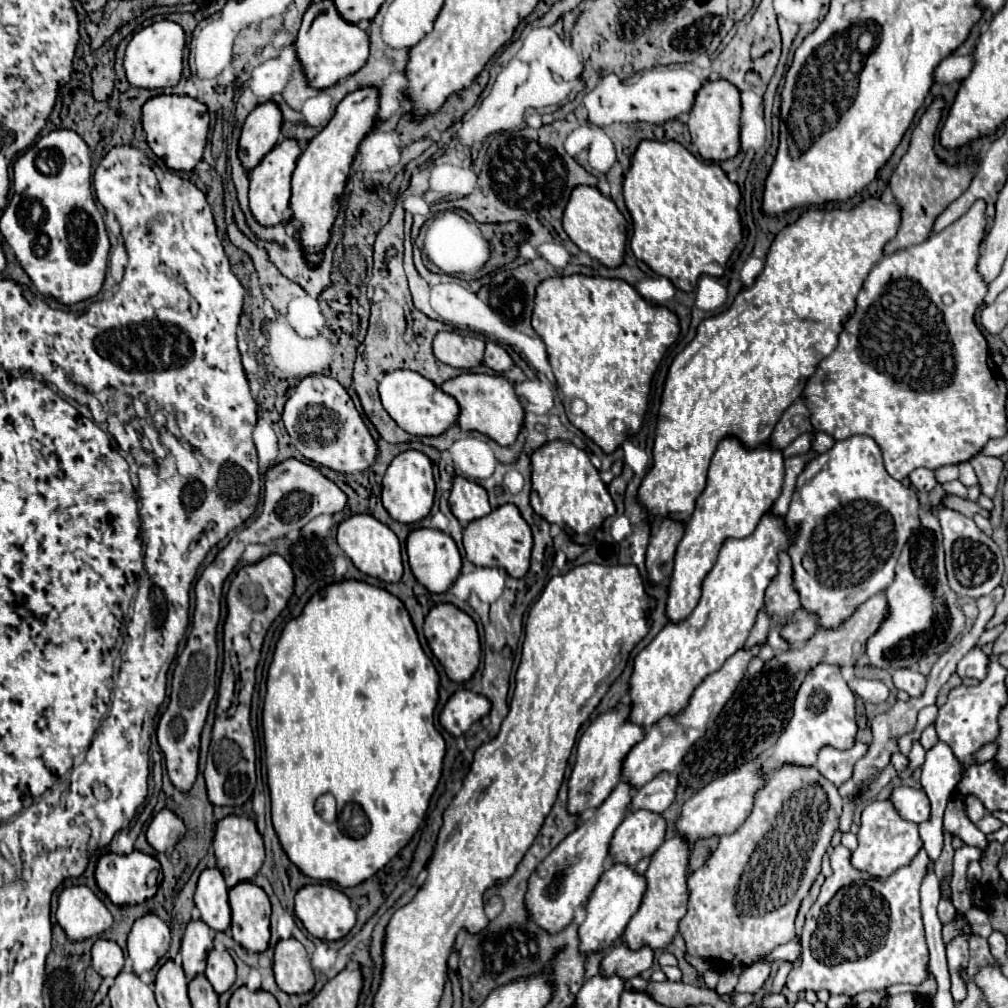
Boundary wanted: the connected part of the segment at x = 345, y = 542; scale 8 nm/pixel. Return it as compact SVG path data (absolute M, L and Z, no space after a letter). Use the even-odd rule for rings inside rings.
M353 515L353 517L345 519L337 531L337 543L361 573L375 577L375 579L381 579L385 583L397 583L403 577L403 561L401 561L399 539L387 525L383 525L375 517Z

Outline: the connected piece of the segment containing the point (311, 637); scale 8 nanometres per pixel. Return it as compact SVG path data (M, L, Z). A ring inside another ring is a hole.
M343 581L335 583L325 589L325 593L315 595L303 609L301 617L289 621L277 641L275 655L267 675L267 693L265 693L265 707L263 707L263 739L265 739L265 755L267 755L267 781L271 791L271 819L275 833L281 841L283 851L287 853L289 861L307 877L317 881L331 881L345 887L355 887L369 877L373 877L379 869L383 869L415 835L419 829L427 809L431 795L441 779L443 757L445 757L445 741L441 733L433 725L433 711L439 701L439 675L431 659L423 653L415 627L405 611L403 603L387 593L381 587L373 587L361 581ZM331 793L337 801L337 819L333 823L325 823L319 813L315 811L315 801Z

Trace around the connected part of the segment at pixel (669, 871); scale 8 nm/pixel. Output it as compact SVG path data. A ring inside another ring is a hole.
M675 835L667 839L653 855L651 863L645 871L647 877L647 891L643 897L643 903L639 911L631 917L625 933L623 933L623 943L631 949L639 949L641 945L649 943L653 949L665 949L671 945L675 933L679 931L679 921L687 913L687 877L689 877L689 853L691 845L681 837Z

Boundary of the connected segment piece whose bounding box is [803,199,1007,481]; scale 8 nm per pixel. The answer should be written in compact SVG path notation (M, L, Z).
M977 199L963 217L959 217L955 223L951 223L943 231L933 233L929 239L925 239L919 245L899 249L891 255L881 257L881 261L871 269L869 277L865 279L861 293L857 295L857 309L851 315L849 323L845 325L843 333L839 335L837 349L819 363L817 371L807 381L805 391L803 391L803 397L805 397L807 407L811 411L811 423L817 431L823 431L823 433L831 435L833 439L847 439L847 437L853 437L853 435L873 437L877 441L881 453L883 453L887 473L893 479L899 479L899 481L903 477L907 477L911 471L915 471L917 467L927 467L927 469L935 471L943 465L957 465L957 463L969 461L975 453L979 453L983 449L983 445L987 441L1007 435L1007 421L1005 421L1007 387L1005 387L1005 381L1003 381L999 369L995 367L995 363L989 355L989 347L987 347L985 337L981 335L979 327L975 325L975 311L977 311L977 307L981 307L983 297L987 293L987 285L983 283L981 275L975 269L977 259L979 259L979 249L981 249L981 243L983 243L983 237L985 237L985 227L987 227L985 207L987 207L985 201Z

